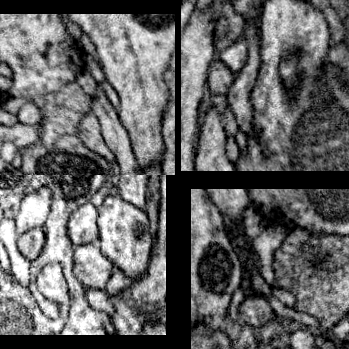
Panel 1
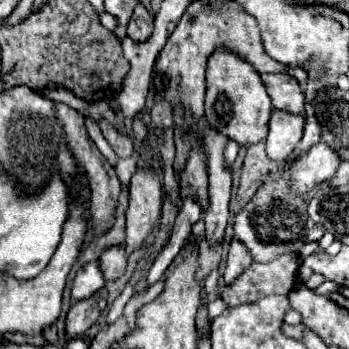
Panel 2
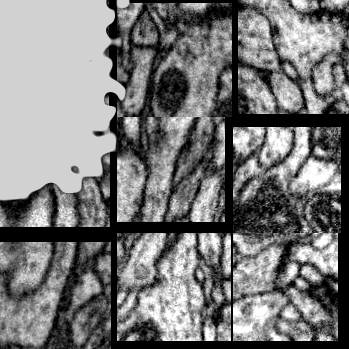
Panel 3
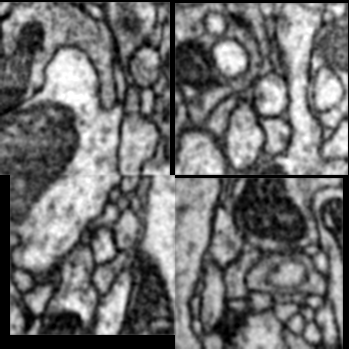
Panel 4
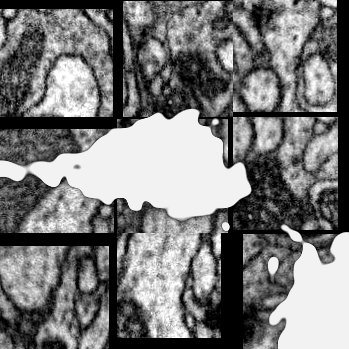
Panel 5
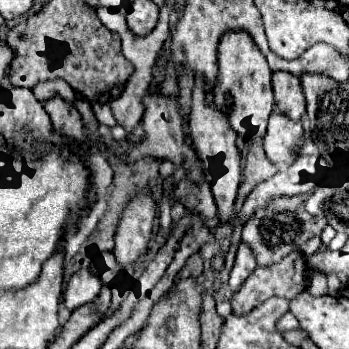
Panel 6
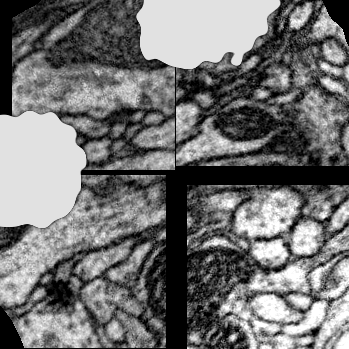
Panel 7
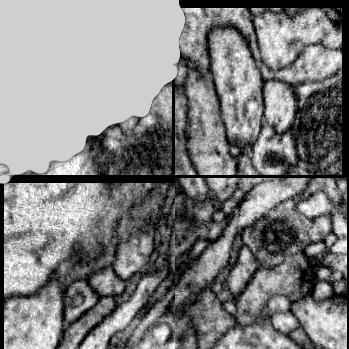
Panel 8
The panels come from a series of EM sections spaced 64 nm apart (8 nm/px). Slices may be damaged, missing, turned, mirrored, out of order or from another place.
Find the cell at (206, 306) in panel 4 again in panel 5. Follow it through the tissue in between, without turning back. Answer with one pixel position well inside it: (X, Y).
(204, 266)

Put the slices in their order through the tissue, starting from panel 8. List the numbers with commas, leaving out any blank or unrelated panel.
8, 6, 2, 3, 1, 7, 5, 4

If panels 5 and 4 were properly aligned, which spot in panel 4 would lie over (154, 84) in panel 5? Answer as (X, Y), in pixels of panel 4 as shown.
(145, 83)

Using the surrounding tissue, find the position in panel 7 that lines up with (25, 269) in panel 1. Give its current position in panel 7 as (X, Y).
(325, 302)

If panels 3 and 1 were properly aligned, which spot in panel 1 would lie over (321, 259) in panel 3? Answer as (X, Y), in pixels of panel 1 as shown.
(0, 135)

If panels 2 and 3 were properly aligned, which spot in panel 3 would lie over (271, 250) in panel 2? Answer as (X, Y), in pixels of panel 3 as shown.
(259, 245)

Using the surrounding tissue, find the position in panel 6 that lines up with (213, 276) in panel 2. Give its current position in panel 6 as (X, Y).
(218, 276)

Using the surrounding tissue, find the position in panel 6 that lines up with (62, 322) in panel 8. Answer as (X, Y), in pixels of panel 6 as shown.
(57, 317)

